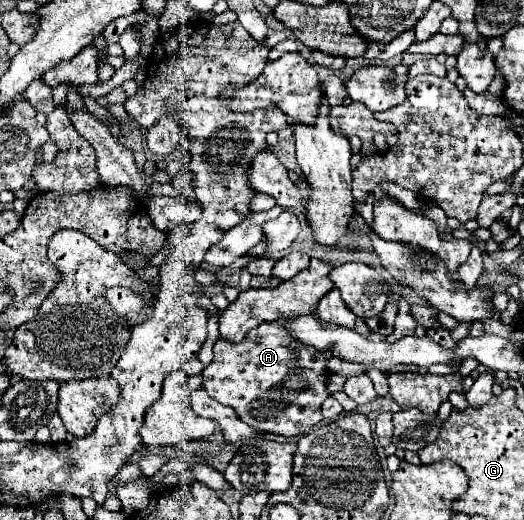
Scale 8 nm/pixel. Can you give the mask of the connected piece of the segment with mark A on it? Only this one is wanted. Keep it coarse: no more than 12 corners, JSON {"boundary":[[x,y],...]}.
{"boundary":[[281,317],[217,339],[203,387],[261,433],[323,419],[331,353]]}

